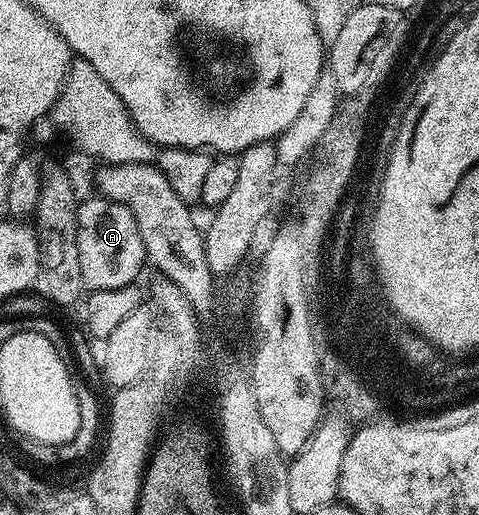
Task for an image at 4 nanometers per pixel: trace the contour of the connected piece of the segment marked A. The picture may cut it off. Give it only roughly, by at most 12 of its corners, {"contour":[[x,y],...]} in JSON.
{"contour":[[93,194],[78,206],[82,283],[135,283],[146,247],[128,206]]}

